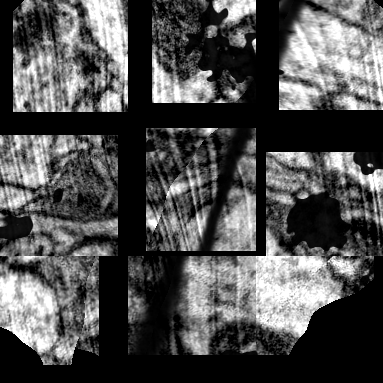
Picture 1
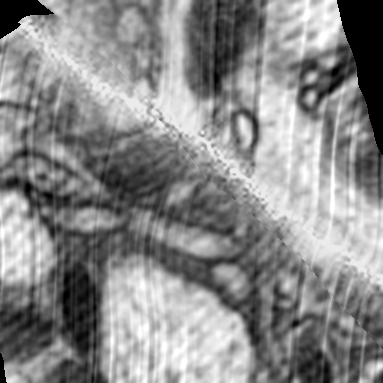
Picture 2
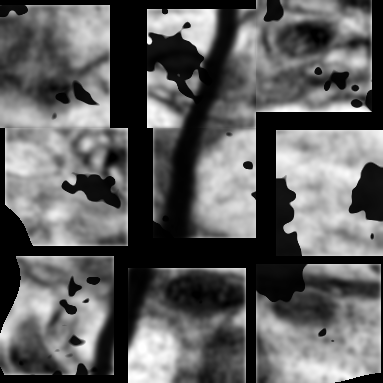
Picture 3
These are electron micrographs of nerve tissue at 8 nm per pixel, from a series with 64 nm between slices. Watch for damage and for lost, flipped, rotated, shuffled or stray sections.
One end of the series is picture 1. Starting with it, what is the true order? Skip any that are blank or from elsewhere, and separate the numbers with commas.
1, 2, 3

